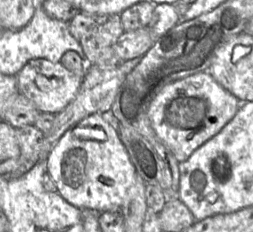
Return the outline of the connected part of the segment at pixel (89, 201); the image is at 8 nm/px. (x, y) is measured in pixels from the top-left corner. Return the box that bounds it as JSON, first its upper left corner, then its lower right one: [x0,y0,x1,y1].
[47,113,136,213]

